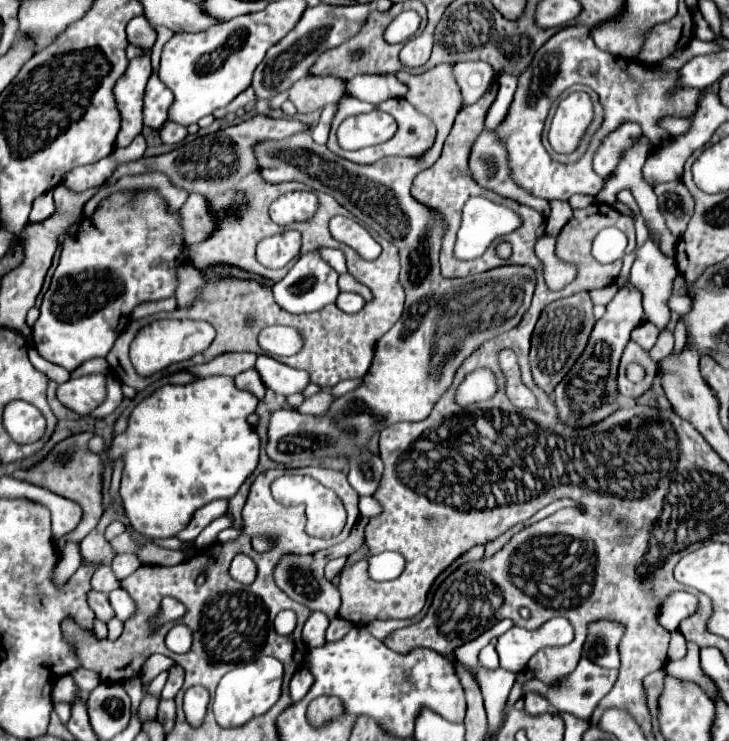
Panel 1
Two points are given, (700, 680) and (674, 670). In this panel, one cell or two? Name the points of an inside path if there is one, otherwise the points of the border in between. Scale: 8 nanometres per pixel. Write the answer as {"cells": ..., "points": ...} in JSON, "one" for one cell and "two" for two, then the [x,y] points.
{"cells":"one","points":[[687,670]]}

